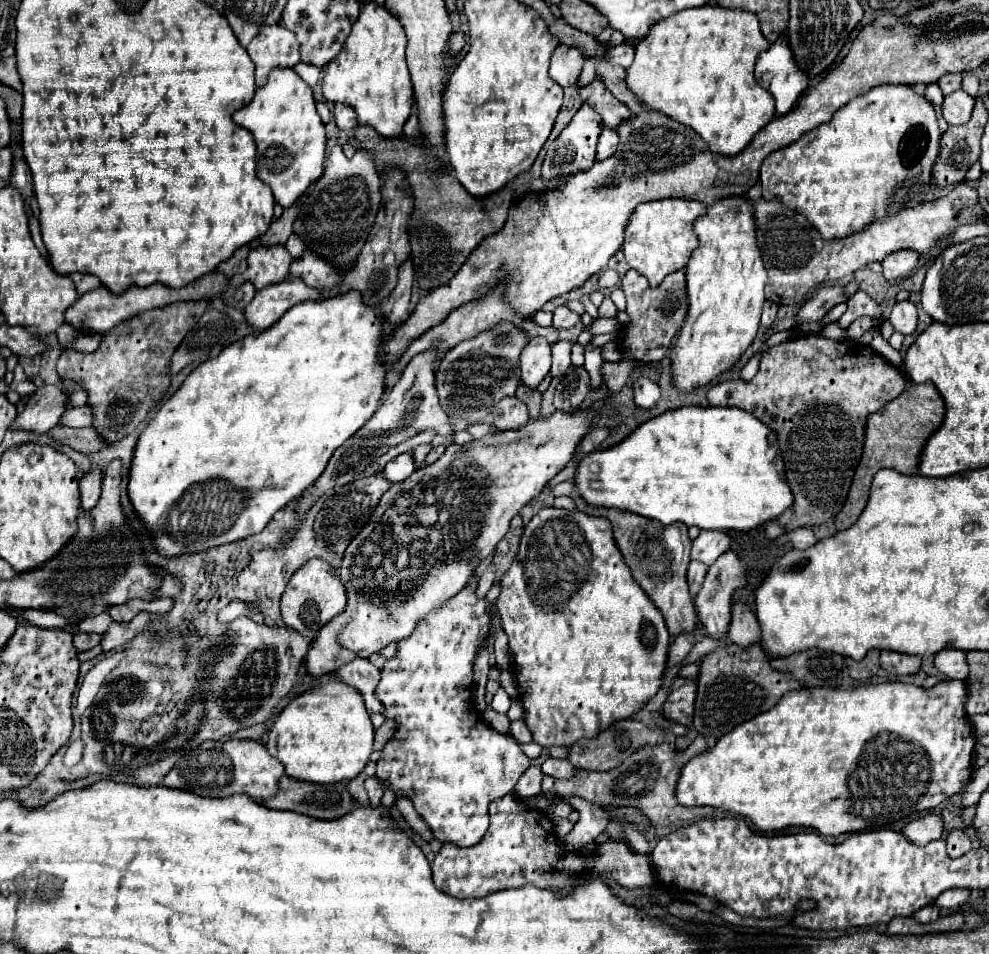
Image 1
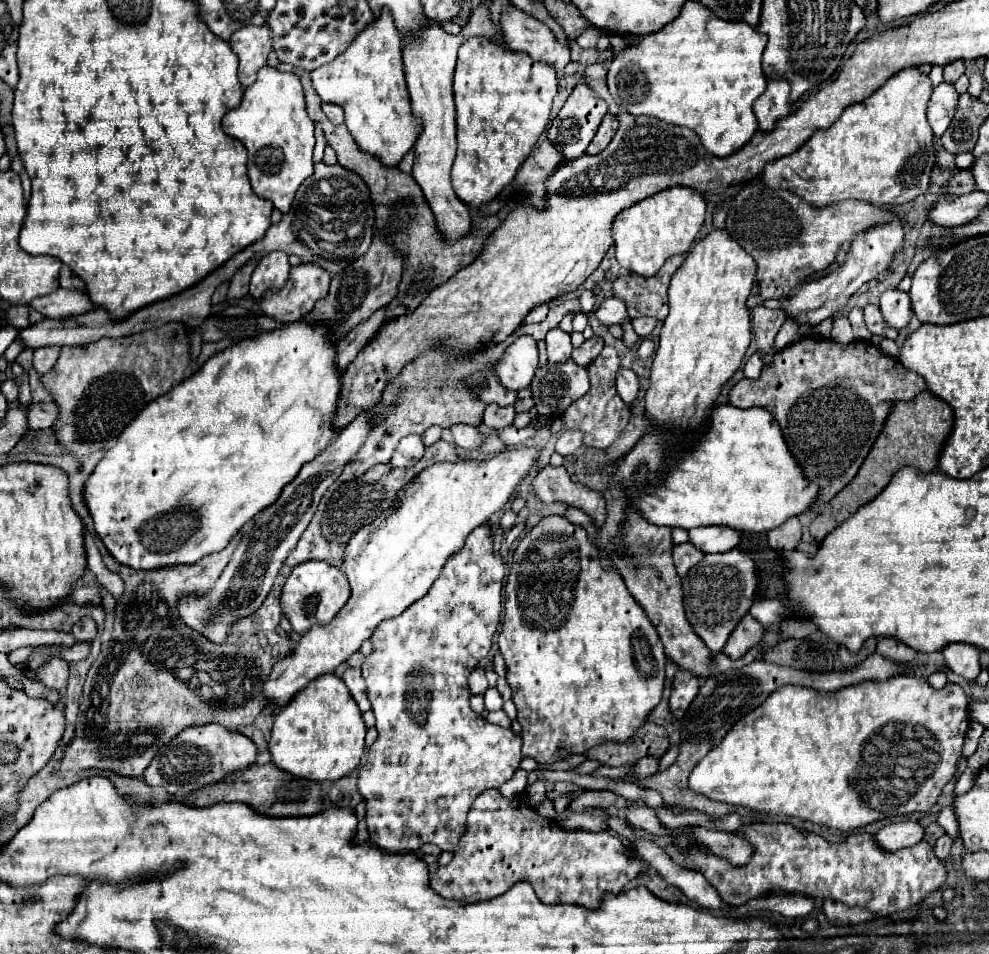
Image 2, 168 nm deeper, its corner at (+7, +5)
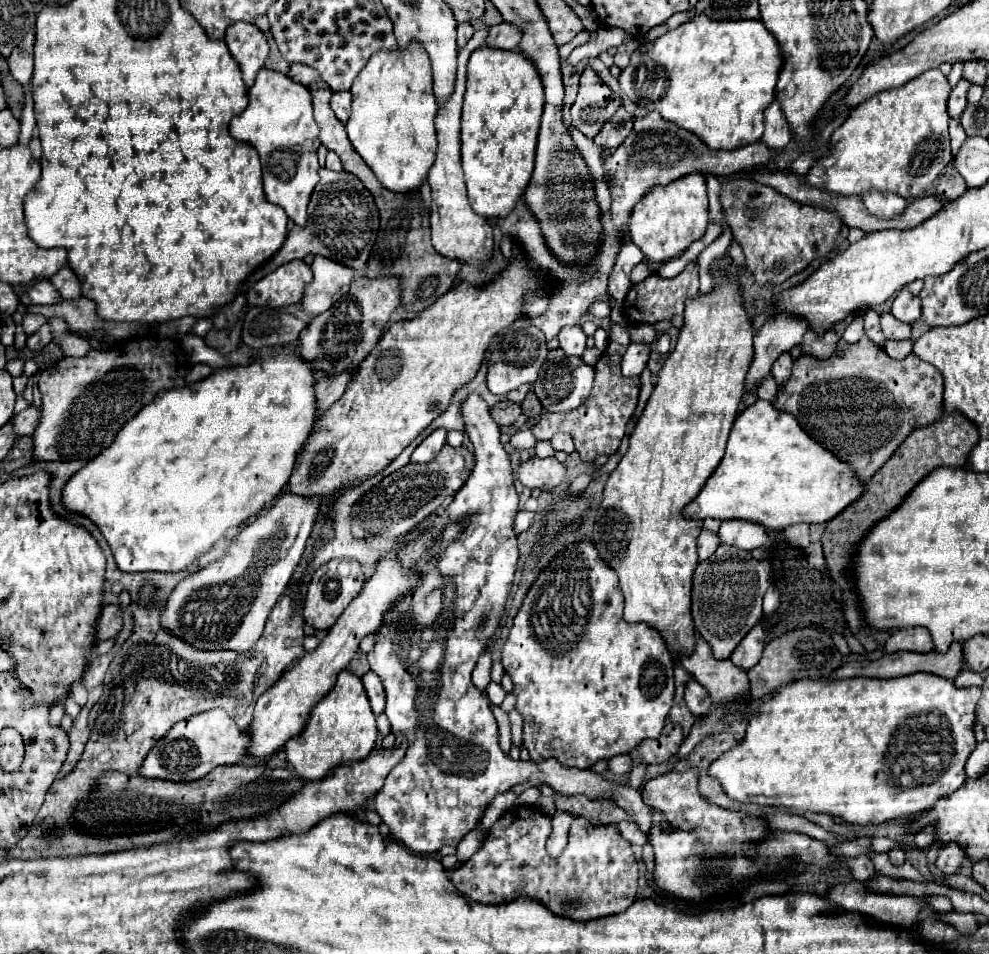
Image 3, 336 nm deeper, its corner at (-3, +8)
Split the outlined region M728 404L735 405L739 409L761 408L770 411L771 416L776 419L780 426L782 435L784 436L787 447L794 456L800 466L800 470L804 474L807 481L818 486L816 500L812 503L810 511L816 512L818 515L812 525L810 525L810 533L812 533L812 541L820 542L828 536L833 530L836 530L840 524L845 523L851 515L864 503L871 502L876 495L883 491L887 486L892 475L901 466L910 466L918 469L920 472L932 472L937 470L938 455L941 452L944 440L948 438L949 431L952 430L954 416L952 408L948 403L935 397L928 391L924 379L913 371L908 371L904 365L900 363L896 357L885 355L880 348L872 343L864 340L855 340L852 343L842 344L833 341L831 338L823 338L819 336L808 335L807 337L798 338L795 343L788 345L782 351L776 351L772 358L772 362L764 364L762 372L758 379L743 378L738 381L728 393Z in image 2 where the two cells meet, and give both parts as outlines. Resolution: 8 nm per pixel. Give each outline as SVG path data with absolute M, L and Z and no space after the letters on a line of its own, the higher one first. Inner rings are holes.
M808 335L798 338L784 350L776 351L772 362L764 364L758 379L743 378L738 381L728 393L728 404L739 409L761 408L770 411L804 478L818 486L816 500L810 508L810 511L816 512L855 478L888 418L892 404L914 400L926 389L924 379L918 373L908 371L899 359L885 355L870 341L855 340L842 344L831 338Z
M928 389L920 392L914 400L892 404L882 430L876 436L855 478L844 487L843 491L840 491L840 494L816 511L815 515L818 517L810 525L810 533L812 533L810 539L820 544L829 533L836 530L836 527L851 518L851 515L854 515L860 506L871 502L876 495L880 494L880 491L883 491L892 475L901 466L910 466L920 472L937 470L938 455L944 440L948 438L949 431L952 430L953 422L952 408L943 399L932 395Z

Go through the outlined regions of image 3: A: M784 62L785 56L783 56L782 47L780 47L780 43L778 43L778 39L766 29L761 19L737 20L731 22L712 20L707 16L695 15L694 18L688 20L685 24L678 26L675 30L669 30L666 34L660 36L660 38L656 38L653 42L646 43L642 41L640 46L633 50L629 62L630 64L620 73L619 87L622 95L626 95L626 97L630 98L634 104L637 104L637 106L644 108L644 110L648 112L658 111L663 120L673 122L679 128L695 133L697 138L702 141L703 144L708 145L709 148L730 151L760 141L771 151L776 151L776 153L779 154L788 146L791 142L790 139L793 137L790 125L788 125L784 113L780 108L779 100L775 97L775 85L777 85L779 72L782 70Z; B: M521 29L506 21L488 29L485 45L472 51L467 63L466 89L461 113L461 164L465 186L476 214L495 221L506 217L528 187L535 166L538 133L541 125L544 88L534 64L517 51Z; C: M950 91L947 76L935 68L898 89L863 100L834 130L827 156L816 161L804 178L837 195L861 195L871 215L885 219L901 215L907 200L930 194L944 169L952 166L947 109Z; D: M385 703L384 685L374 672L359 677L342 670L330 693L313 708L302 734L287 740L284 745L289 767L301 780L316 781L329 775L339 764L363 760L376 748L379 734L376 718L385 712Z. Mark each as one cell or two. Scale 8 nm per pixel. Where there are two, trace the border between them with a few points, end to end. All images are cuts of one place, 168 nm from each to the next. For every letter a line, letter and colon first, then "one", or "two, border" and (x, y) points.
A: two, border (775, 98), (763, 112), (763, 132), (759, 138), (760, 140)
B: two, border (485, 45), (501, 49), (516, 51)
C: two, border (861, 195), (870, 189), (891, 191), (897, 192), (906, 200)
D: two, border (361, 677), (362, 686), (371, 710), (377, 716)

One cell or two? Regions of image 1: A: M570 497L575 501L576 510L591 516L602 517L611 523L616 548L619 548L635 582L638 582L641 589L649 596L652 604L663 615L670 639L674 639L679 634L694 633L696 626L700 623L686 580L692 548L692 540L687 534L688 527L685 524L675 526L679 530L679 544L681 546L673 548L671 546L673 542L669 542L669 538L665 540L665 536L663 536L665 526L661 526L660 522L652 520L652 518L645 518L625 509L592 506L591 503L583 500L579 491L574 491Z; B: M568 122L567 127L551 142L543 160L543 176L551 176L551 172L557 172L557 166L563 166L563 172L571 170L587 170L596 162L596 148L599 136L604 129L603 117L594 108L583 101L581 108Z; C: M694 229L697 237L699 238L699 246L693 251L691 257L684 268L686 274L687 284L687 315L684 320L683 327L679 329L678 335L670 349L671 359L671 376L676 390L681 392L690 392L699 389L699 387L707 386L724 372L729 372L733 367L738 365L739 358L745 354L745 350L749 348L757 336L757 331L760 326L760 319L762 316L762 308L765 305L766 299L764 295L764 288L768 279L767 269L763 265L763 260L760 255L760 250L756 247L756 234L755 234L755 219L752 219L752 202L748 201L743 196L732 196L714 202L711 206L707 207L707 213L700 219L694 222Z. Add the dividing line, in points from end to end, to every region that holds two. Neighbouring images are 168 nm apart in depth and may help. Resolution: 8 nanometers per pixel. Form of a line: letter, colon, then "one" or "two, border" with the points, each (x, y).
A: one
B: one
C: one

